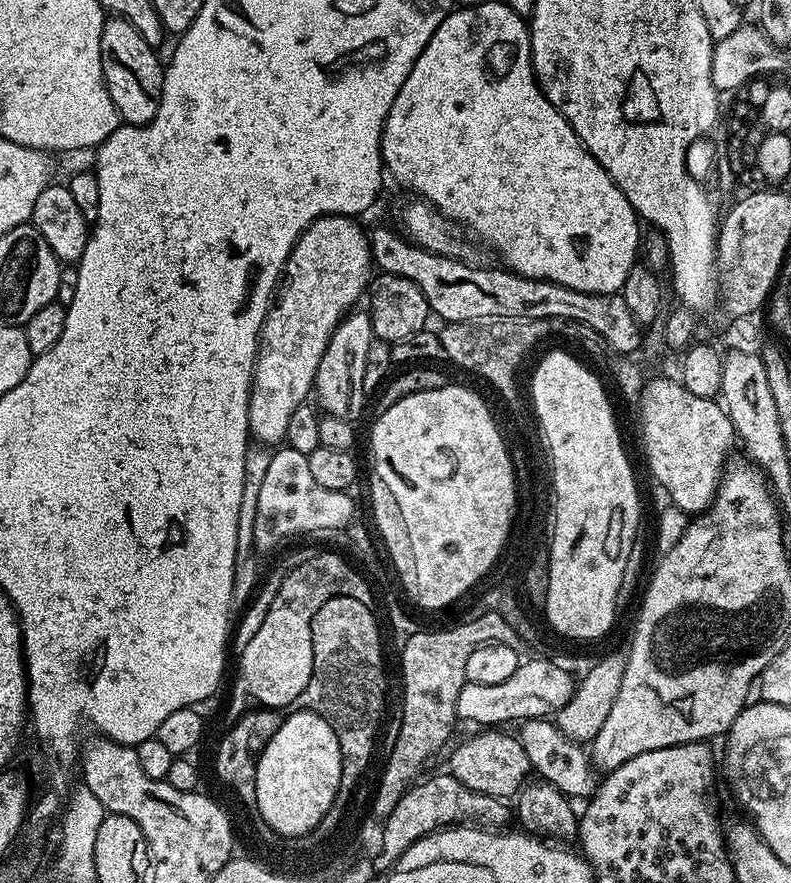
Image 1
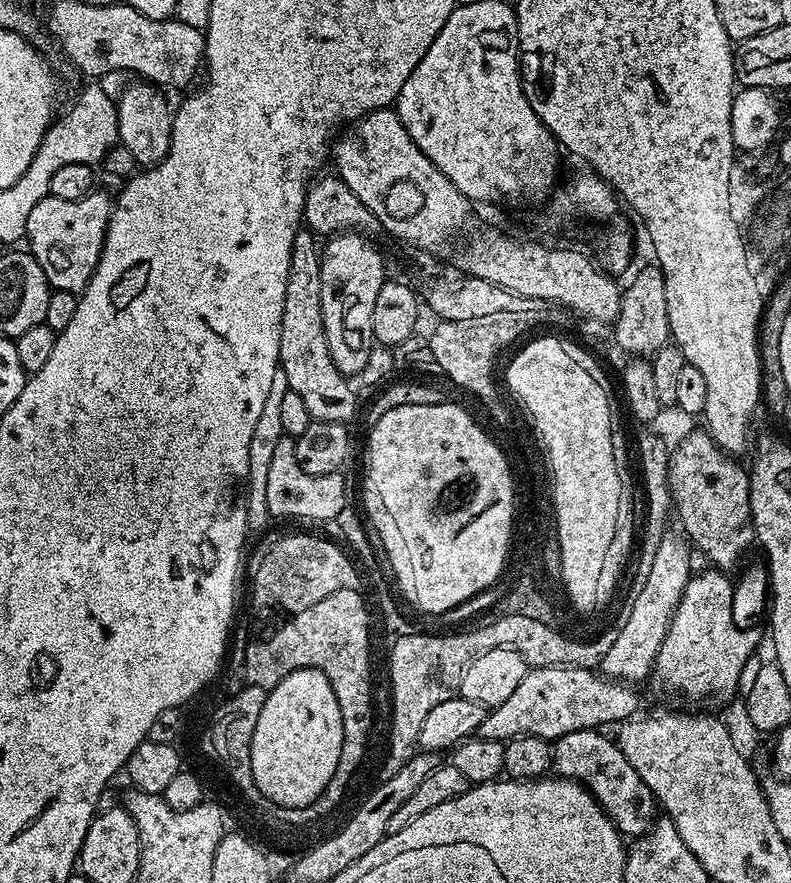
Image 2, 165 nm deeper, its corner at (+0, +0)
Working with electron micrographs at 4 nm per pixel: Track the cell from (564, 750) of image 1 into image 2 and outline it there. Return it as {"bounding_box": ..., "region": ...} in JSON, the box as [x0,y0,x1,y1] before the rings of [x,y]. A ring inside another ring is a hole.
{"bounding_box":[552,728,658,837],"region":[[[587,728],[555,741],[552,749],[555,775],[581,784],[599,802],[601,810],[611,818],[621,837],[645,836],[658,819],[658,801],[650,786],[638,778],[638,770],[626,762],[626,754],[622,754],[619,743],[604,734],[603,731]]]}

